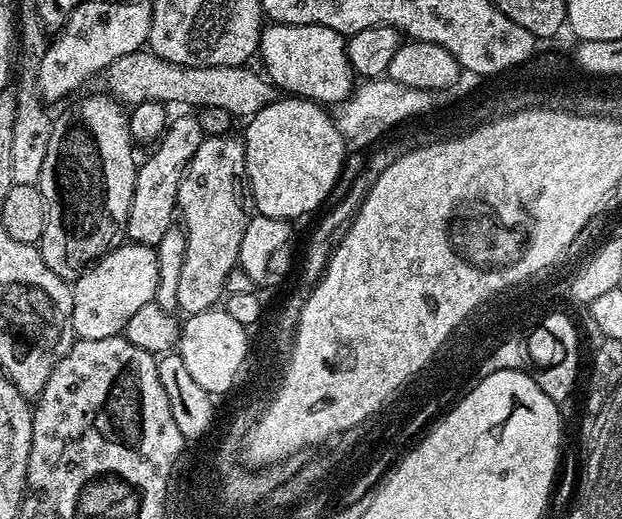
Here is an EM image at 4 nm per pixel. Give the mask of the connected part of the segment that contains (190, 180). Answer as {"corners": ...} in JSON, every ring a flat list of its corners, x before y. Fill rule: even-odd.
{"corners":[[203,136,200,147,196,147,196,155,192,155,180,181,178,209,181,224,186,231,186,250,184,251,184,268,180,270,180,284,176,290,176,299,178,309,181,312,184,311,183,314,186,315,215,308,226,293,225,280,228,278,228,273,238,264,240,243,244,239,244,227,248,220,248,212,246,213,248,197,244,192,246,142,241,136,234,136]]}

